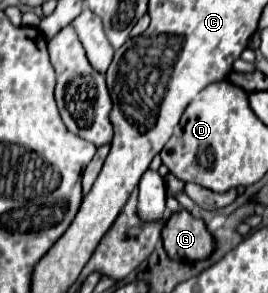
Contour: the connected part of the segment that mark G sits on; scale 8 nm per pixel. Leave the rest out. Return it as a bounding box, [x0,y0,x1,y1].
[163,210,215,262]

